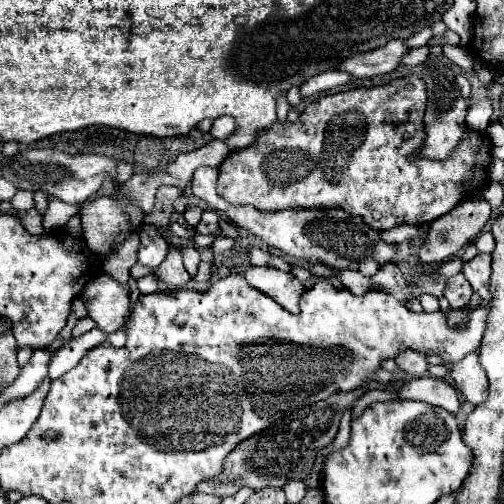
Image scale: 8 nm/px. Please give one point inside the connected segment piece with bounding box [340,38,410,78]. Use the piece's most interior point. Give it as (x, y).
(384, 60)

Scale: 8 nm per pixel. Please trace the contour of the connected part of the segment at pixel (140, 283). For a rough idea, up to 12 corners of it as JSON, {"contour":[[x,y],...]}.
{"contour":[[154,276],[136,280],[140,294],[152,294],[158,290]]}

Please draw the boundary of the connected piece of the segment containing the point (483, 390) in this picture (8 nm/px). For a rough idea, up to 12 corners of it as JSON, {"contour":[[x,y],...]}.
{"contour":[[478,354],[452,366],[452,380],[468,402],[488,398]]}

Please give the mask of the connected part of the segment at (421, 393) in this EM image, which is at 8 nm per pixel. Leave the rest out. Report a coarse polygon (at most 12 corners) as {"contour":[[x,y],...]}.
{"contour":[[414,378],[398,390],[402,400],[422,400],[456,414],[456,388],[446,380]]}

